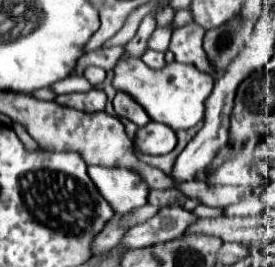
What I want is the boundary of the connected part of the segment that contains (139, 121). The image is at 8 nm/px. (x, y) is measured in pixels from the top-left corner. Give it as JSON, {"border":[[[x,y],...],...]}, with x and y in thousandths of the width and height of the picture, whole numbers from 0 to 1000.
{"border":[[[425,345],[418,375],[411,375],[411,404],[433,442],[462,442],[462,449],[491,457],[498,472],[527,472],[549,449],[535,434],[535,419],[520,412],[520,397],[498,390],[462,345]]]}

